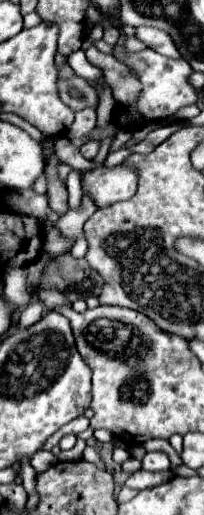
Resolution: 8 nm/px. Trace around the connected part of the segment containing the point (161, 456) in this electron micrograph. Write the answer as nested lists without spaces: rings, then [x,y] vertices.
[[[146,452],[146,456],[142,458],[142,468],[150,470],[150,472],[160,472],[160,470],[168,470],[170,468],[170,460],[164,452]]]

